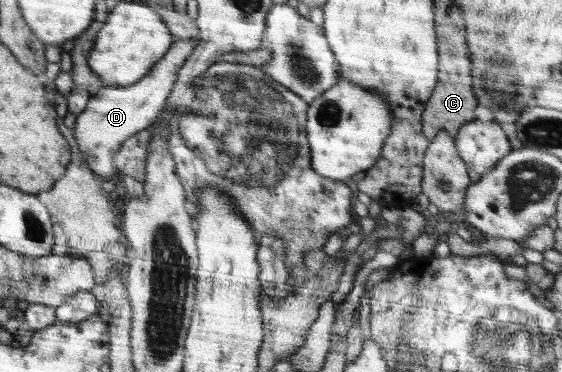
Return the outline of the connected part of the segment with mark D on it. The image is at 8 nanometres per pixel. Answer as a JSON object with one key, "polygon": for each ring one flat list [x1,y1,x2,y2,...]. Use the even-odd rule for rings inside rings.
{"polygon":[[175,39,166,55,157,61,140,81,127,87,104,85,93,98,88,98,88,102,81,110,77,111,79,117,73,131,83,157,82,163,89,167,100,181,117,182,118,172,111,154,116,154,116,150,122,146,122,141,128,140,158,121,167,97,175,86,177,71,197,45,193,39]]}

